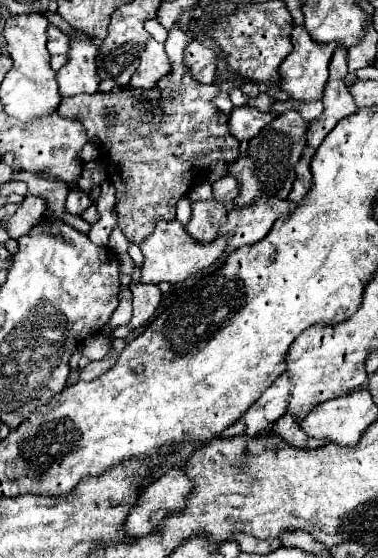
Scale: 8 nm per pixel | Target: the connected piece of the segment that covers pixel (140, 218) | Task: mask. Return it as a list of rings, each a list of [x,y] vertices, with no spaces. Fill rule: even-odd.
[[[181,27],[169,29],[169,37],[165,41],[165,51],[173,57],[173,69],[155,83],[155,89],[123,89],[119,93],[95,93],[95,95],[75,95],[63,99],[59,105],[59,115],[77,119],[91,143],[101,147],[105,153],[105,165],[109,181],[115,185],[117,213],[119,213],[119,229],[129,235],[147,233],[153,229],[157,221],[173,221],[177,201],[183,199],[189,189],[197,183],[199,175],[209,171],[211,161],[231,163],[239,157],[239,141],[227,133],[227,115],[215,107],[215,97],[219,95],[219,85],[199,85],[195,77],[191,77],[191,69],[183,65],[183,53],[189,45],[189,37]],[[107,117],[113,121],[107,125]]]

